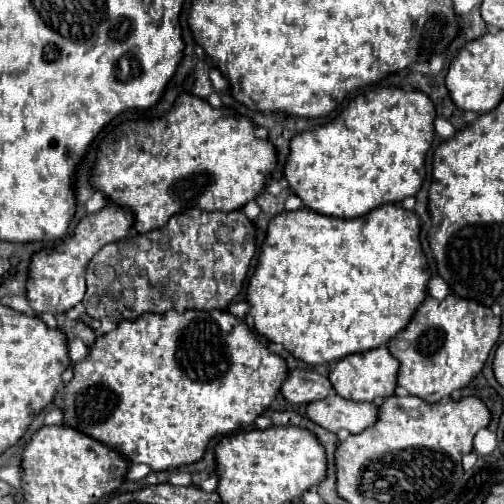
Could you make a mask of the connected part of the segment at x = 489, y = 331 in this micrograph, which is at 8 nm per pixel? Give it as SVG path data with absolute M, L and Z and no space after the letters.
M448 294L444 300L426 300L406 330L394 336L388 344L388 350L400 362L398 386L426 402L448 400L452 390L466 388L476 374L482 372L500 332L500 316L476 300L466 300L454 294Z

